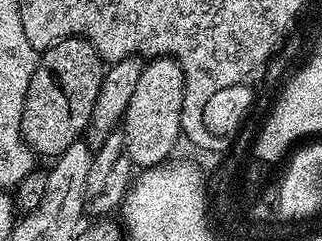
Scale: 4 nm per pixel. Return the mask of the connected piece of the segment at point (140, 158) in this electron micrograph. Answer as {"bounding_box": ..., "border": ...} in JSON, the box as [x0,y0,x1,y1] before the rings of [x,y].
{"bounding_box":[122,57,184,169],"border":[[[156,57],[145,62],[144,72],[138,78],[138,85],[134,85],[134,93],[130,96],[130,105],[126,105],[126,113],[122,120],[122,142],[124,152],[132,160],[137,168],[147,169],[157,167],[169,158],[168,155],[176,147],[176,142],[181,142],[182,132],[180,122],[182,121],[182,105],[184,104],[184,74],[171,57]]]}

